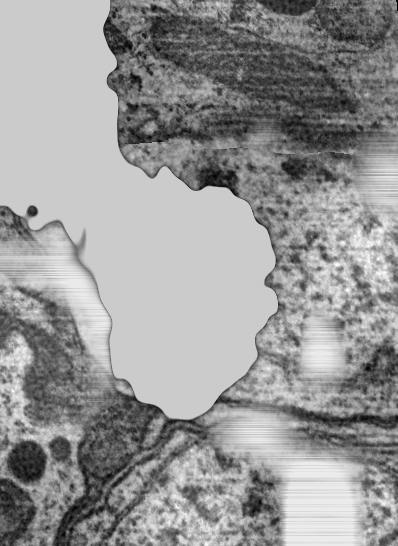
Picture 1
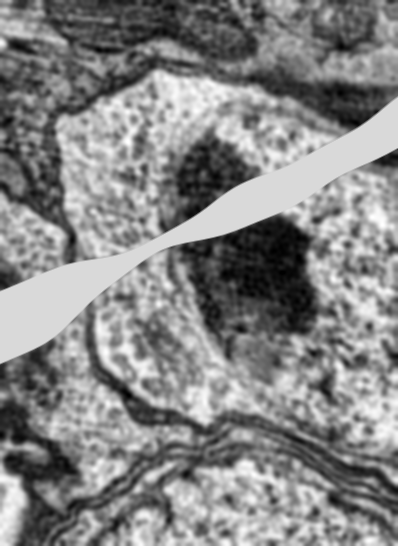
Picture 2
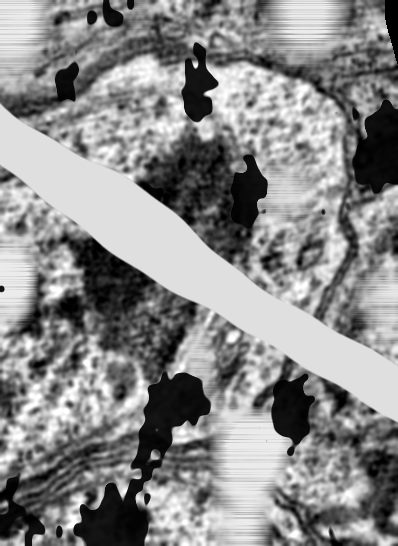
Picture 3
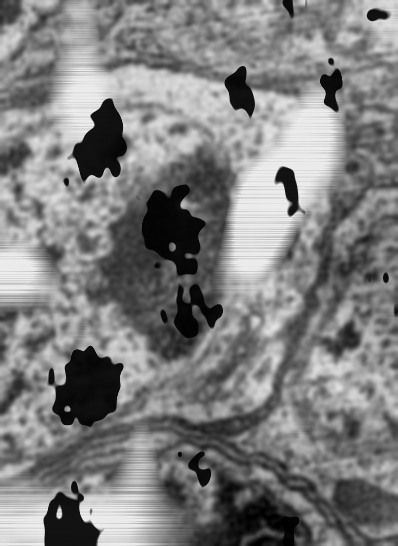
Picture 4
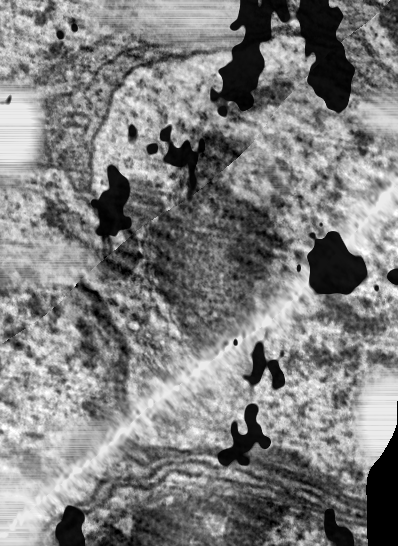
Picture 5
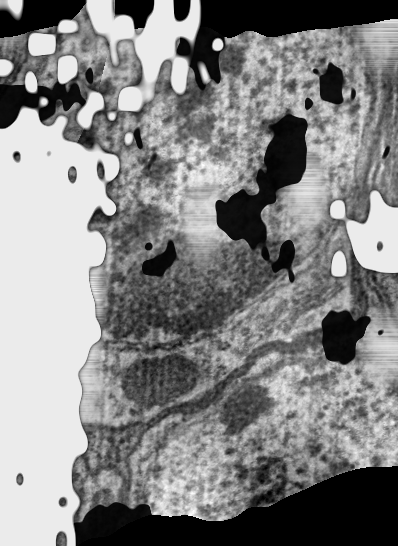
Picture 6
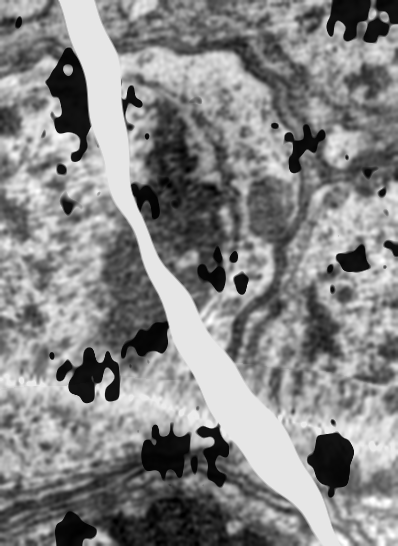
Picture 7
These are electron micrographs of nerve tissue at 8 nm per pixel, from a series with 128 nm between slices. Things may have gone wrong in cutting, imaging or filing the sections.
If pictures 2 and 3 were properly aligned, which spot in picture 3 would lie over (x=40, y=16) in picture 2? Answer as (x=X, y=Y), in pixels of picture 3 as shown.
(x=366, y=12)

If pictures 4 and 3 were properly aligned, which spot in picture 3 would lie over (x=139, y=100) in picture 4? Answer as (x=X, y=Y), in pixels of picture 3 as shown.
(x=157, y=77)

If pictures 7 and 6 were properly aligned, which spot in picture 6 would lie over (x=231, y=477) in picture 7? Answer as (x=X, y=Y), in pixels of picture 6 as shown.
(x=385, y=292)

